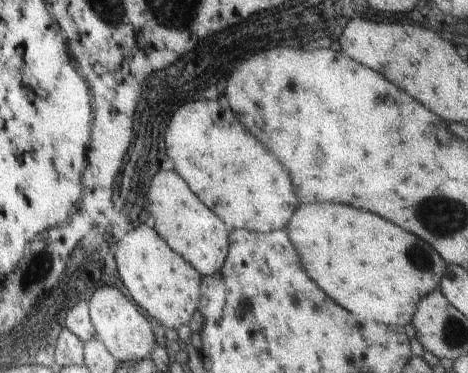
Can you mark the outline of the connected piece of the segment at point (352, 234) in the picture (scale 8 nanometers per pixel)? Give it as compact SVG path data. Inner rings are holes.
M313 202L301 204L284 228L294 251L297 253L305 274L341 308L358 315L367 321L404 327L415 314L416 304L428 292L436 288L444 273L446 262L417 236L403 232L391 222L369 214L365 210L331 204L331 202Z

